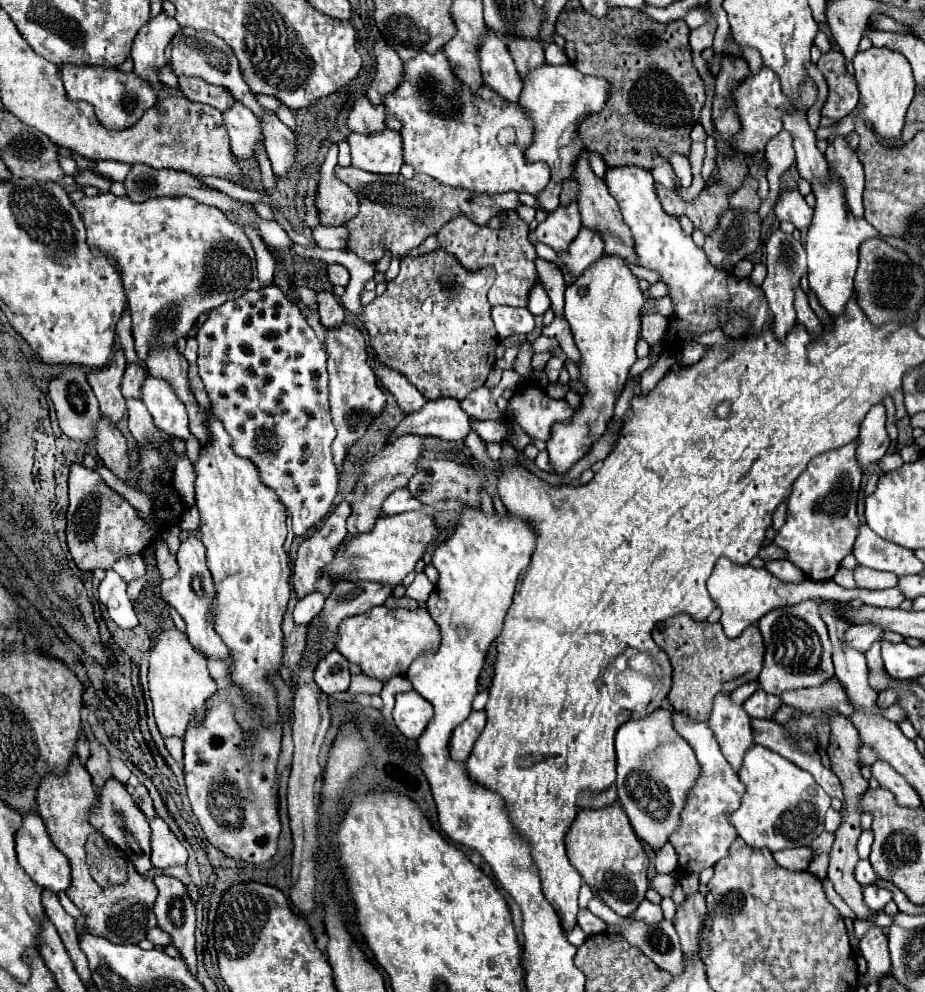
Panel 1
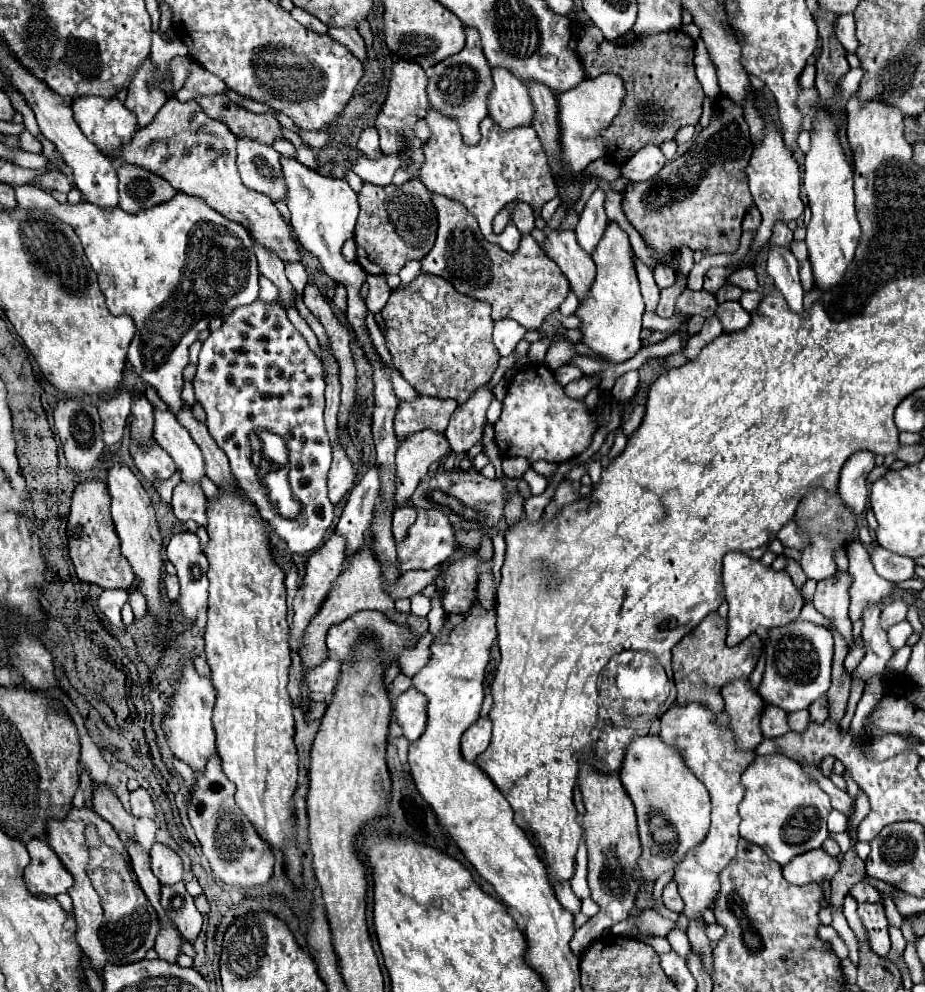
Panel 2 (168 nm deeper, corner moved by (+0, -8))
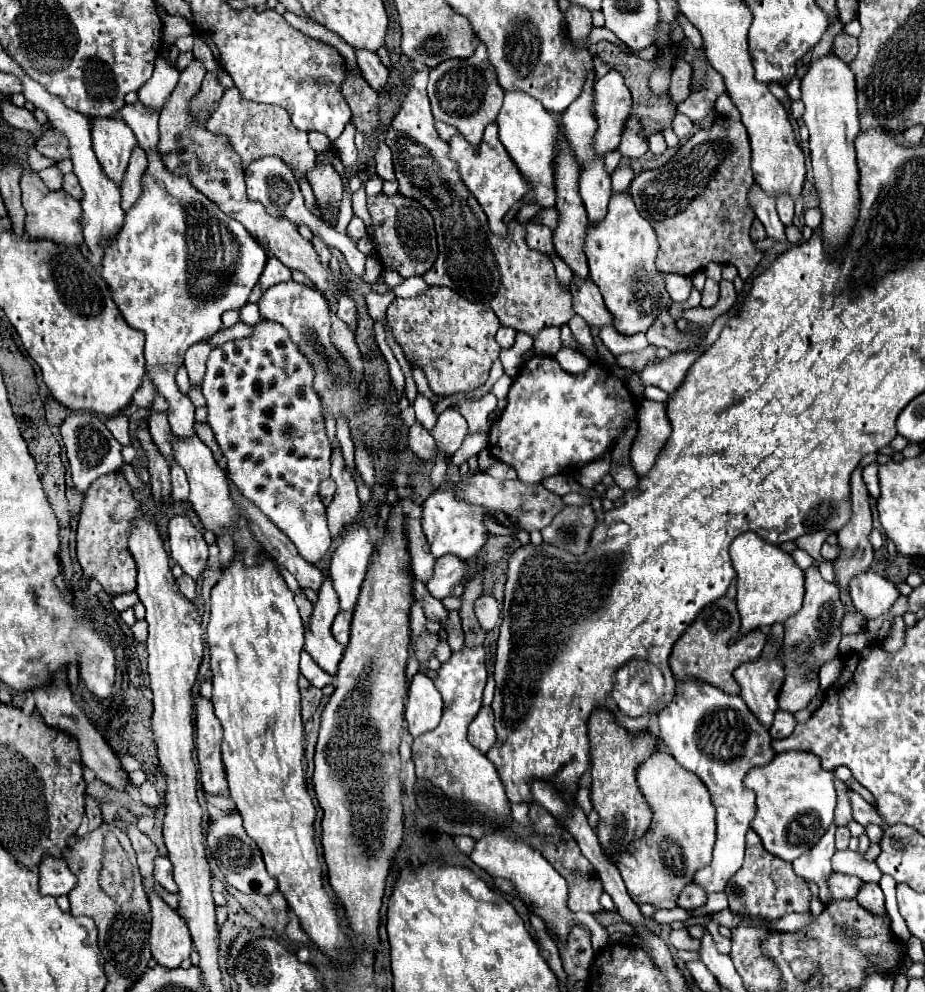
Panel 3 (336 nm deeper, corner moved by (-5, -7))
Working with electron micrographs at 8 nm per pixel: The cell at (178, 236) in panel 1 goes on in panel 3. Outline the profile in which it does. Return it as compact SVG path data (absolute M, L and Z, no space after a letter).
M140 102L128 104L122 108L122 120L132 128L138 144L144 148L148 156L148 170L142 178L142 194L138 202L126 212L124 226L114 238L112 246L106 248L106 256L102 260L102 278L112 288L112 298L116 306L120 308L124 320L144 332L146 346L146 370L148 378L154 382L156 390L170 402L168 422L172 426L172 432L180 438L194 436L194 404L178 390L176 386L176 370L184 362L184 352L200 340L206 340L214 336L222 324L220 316L226 310L242 308L248 302L248 294L252 292L254 284L258 282L264 264L266 254L258 246L258 242L244 230L244 226L236 220L226 218L218 210L214 202L210 202L202 192L194 190L190 186L190 180L186 176L176 176L166 170L162 156L158 154L158 114Z

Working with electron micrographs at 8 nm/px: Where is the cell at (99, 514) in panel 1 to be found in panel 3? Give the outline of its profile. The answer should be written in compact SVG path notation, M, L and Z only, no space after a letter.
M122 472L104 474L86 492L78 522L78 562L86 576L96 578L110 596L136 590L136 562L128 550L128 532L134 526L138 500Z

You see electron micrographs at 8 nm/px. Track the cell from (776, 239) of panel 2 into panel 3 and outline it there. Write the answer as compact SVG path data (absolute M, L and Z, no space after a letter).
M780 194L776 198L776 210L778 210L778 216L780 220L790 226L792 224L792 218L794 218L794 200L788 198L788 194Z

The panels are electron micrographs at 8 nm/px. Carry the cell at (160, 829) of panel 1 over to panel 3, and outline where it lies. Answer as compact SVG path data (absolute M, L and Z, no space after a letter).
M166 856L156 858L156 868L154 868L154 880L160 882L168 892L178 892L178 886L172 878L172 862Z

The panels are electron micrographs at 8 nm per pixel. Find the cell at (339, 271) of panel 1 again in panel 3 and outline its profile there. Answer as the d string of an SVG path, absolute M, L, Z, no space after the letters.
M342 296L342 298L340 298L340 302L338 302L338 310L336 310L336 314L338 314L338 318L340 318L342 322L346 322L346 324L348 324L348 328L350 328L350 330L356 330L358 318L356 318L356 306L354 306L352 298Z

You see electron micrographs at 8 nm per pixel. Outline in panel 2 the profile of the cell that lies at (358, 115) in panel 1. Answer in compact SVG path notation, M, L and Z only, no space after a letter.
M367 127L361 131L357 149L363 151L369 159L377 159L381 157L381 149L379 149L379 131L375 127Z

